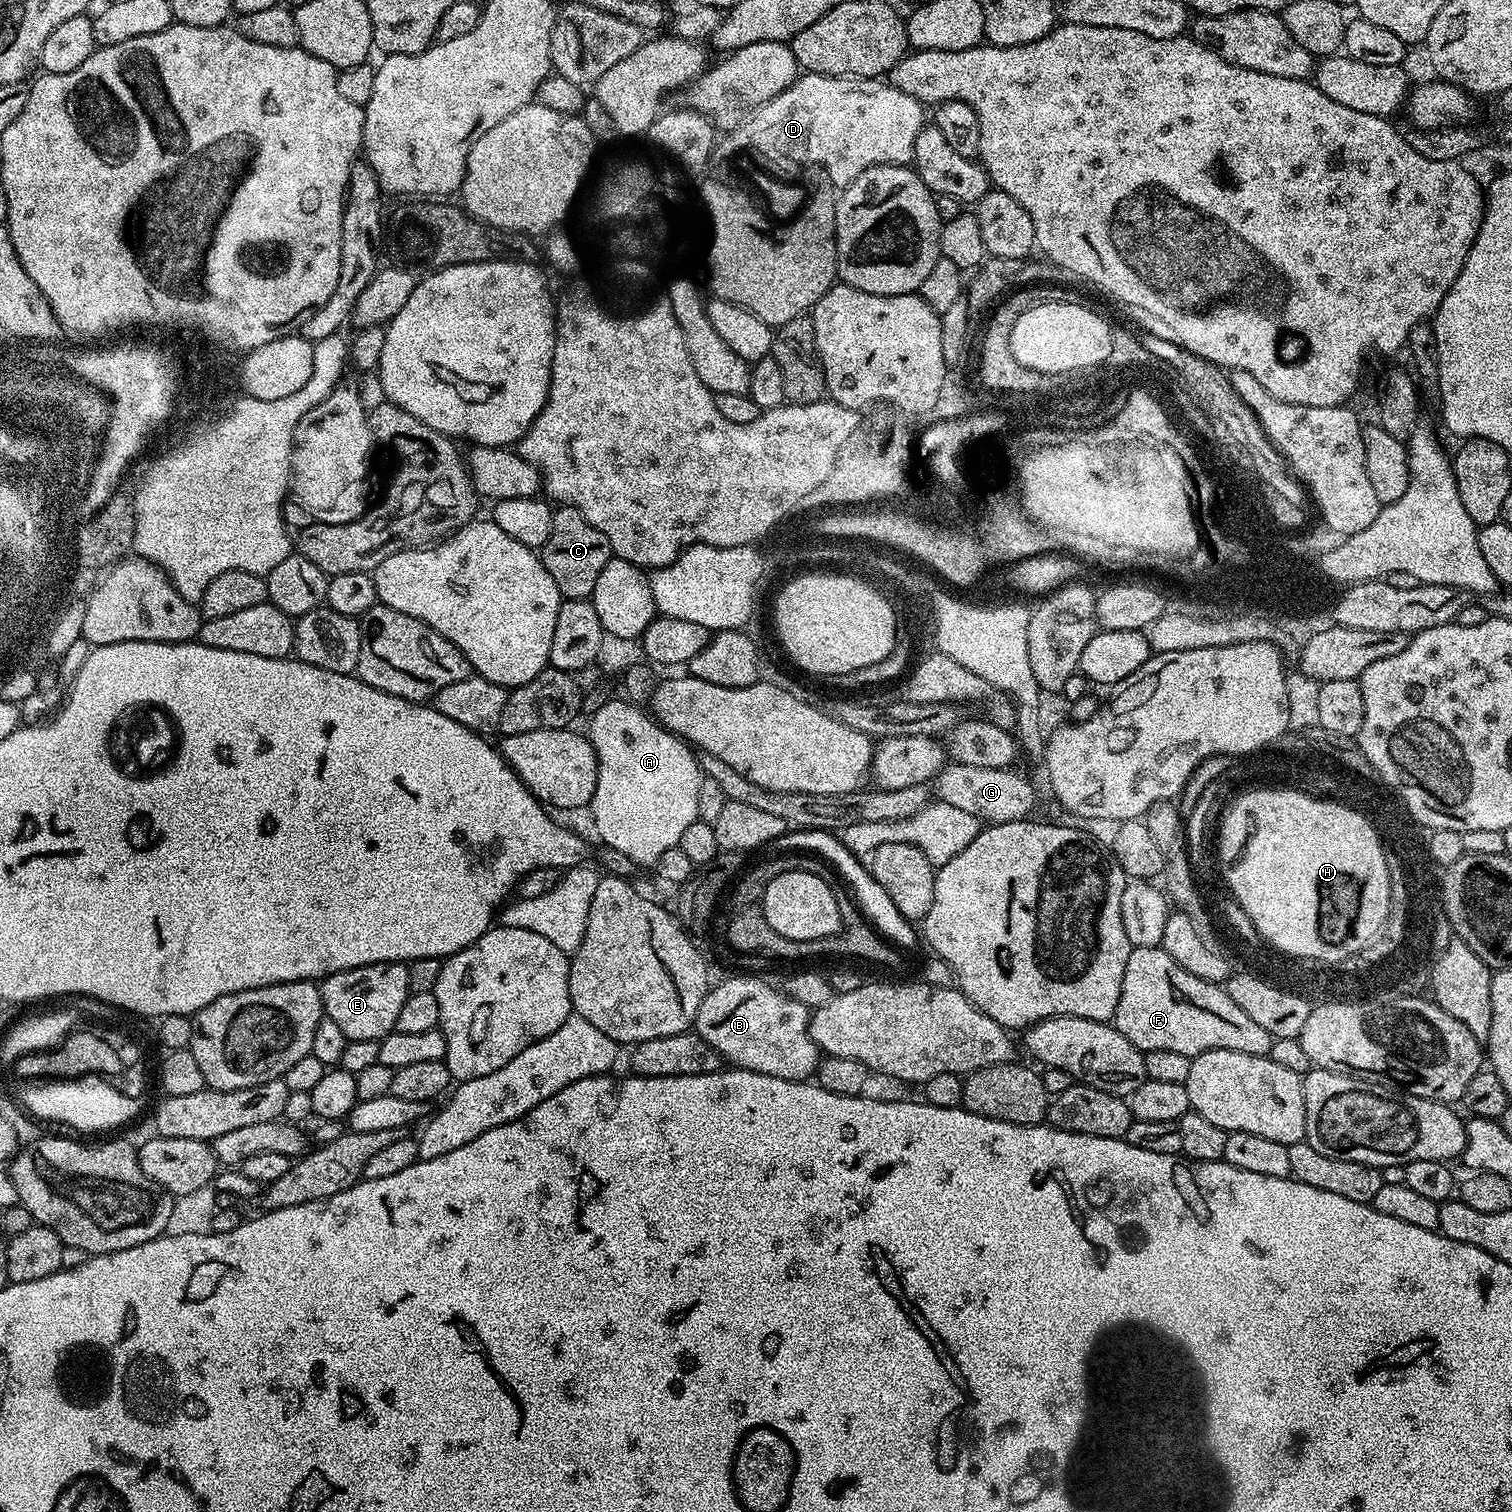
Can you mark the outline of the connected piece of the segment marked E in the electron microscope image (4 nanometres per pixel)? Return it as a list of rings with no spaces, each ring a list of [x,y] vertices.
[[[391,960],[335,972],[319,981],[325,1017],[346,1034],[348,1040],[383,1040],[396,1031],[398,1014],[410,991],[408,964]]]

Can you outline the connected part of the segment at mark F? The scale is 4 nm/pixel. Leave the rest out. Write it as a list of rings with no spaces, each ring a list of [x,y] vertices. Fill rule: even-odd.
[[[1161,947],[1133,948],[1126,962],[1126,974],[1122,974],[1122,994],[1118,998],[1114,1027],[1123,1036],[1130,1038],[1130,1042],[1134,1042],[1134,1046],[1142,1053],[1174,1050],[1174,1054],[1190,1057],[1201,1056],[1210,1050],[1234,1050],[1242,1054],[1266,1056],[1274,1039],[1230,999],[1221,985],[1194,978],[1194,974],[1182,970],[1182,966],[1178,966],[1178,962],[1174,962],[1174,958],[1170,958],[1170,954],[1166,954]]]

